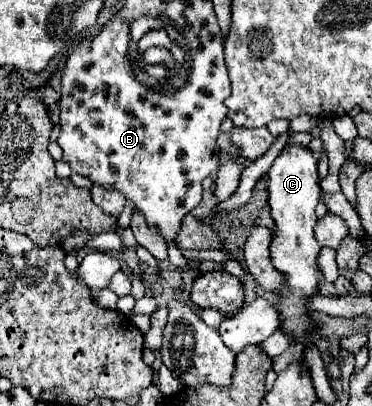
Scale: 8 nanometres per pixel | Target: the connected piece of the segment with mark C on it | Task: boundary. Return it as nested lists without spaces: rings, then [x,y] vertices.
[[[288,145],[278,155],[274,165],[268,171],[268,207],[270,215],[276,221],[276,233],[270,243],[270,257],[278,271],[288,275],[286,287],[280,293],[280,317],[284,331],[302,335],[312,329],[314,323],[308,317],[306,297],[316,293],[316,285],[322,279],[322,273],[316,265],[316,257],[320,245],[314,239],[316,225],[316,205],[320,203],[320,175],[318,175],[318,159],[304,145]]]

